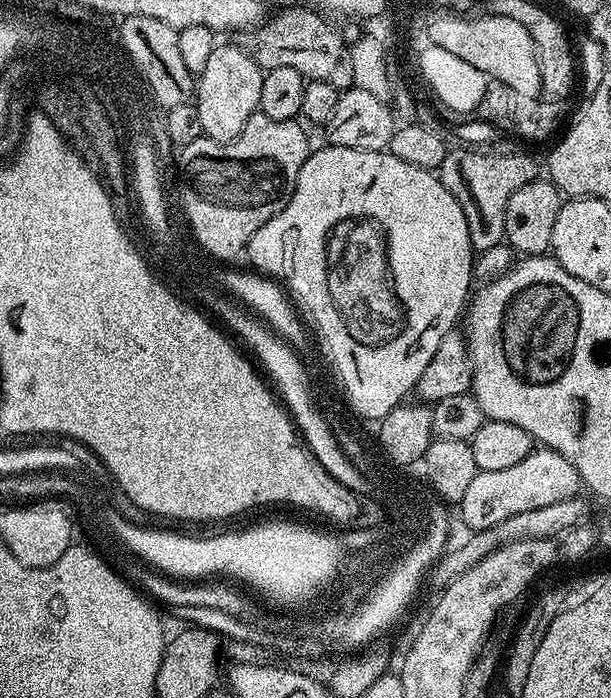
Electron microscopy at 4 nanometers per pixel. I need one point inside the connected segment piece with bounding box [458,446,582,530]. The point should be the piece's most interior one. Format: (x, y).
(544, 477)

